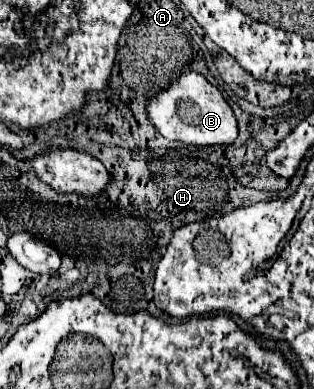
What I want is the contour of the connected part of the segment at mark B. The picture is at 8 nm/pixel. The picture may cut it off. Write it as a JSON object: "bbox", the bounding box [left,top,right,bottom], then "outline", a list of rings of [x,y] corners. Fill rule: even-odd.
{"bbox":[146,71,238,145],"outline":[[[198,71],[182,73],[172,85],[166,85],[166,89],[160,89],[156,95],[152,95],[146,105],[146,117],[166,139],[192,145],[228,145],[238,137],[238,125],[232,107],[222,97],[218,87],[208,83]]]}

